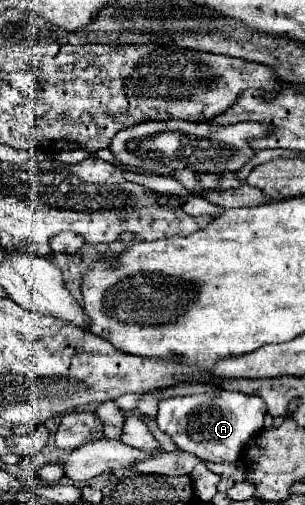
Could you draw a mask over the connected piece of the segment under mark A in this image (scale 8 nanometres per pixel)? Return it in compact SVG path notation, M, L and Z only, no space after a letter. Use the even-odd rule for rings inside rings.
M222 391L220 395L186 395L170 397L158 403L158 427L170 435L178 449L198 455L202 461L234 463L240 459L244 445L258 435L264 425L266 405L262 397Z

